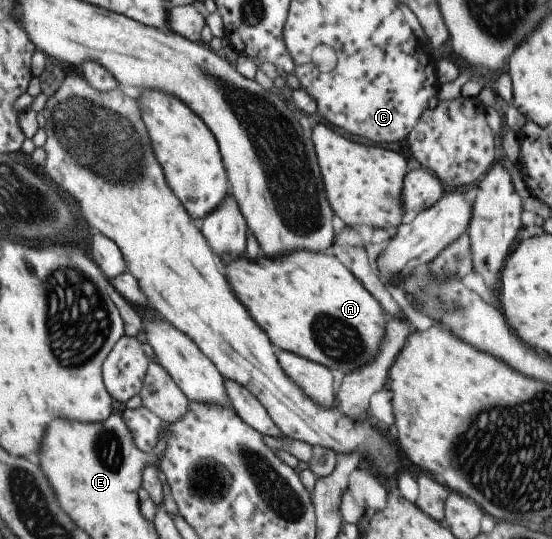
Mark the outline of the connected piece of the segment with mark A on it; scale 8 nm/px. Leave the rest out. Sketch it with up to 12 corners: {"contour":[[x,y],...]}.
{"contour":[[294,250],[224,264],[270,342],[366,366],[384,314],[346,265]]}

